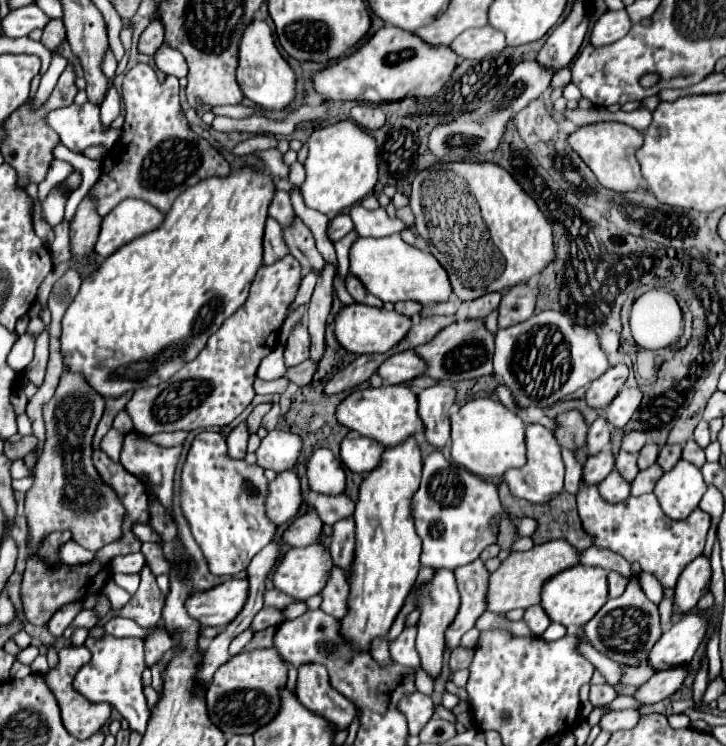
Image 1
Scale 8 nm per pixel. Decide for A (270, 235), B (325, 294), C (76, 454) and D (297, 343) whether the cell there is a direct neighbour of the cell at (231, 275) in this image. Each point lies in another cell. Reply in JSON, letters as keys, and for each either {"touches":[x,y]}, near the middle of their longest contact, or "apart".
{"A":{"touches":[262,240]},"B":"apart","C":{"touches":[86,380]},"D":"apart"}

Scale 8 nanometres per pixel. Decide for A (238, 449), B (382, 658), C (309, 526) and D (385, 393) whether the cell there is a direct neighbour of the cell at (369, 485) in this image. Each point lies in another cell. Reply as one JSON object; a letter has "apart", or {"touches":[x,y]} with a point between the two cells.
{"A":"apart","B":{"touches":[374,640]},"C":"apart","D":{"touches":[402,442]}}

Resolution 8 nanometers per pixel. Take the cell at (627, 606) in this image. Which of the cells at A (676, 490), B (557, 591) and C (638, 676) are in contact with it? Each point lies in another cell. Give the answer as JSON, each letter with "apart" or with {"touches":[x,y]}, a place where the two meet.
{"A":"apart","B":{"touches":[597,612]},"C":{"touches":[632,665]}}

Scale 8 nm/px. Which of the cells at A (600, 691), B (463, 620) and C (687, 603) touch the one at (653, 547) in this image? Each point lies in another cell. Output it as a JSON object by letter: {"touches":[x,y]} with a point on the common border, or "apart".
{"A":"apart","B":"apart","C":{"touches":[685,567]}}

